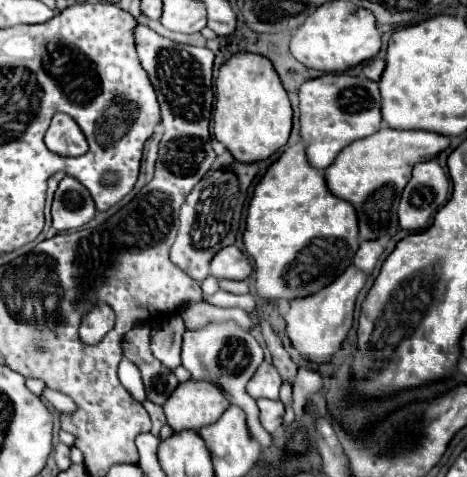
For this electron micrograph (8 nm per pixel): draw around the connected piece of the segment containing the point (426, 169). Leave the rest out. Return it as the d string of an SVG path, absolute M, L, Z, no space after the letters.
M436 159L418 163L400 199L400 227L408 231L424 231L436 211L448 201L448 191L450 181Z

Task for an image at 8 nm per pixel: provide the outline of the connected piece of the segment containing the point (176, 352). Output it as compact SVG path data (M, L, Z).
M170 313L162 319L162 329L152 337L152 355L168 369L176 369L180 365L180 345L182 345L184 323L180 315Z

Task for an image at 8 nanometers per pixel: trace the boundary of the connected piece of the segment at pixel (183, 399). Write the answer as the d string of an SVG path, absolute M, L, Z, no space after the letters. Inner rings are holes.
M186 381L180 383L164 403L168 425L178 433L184 429L198 431L214 423L230 407L224 393L212 381Z

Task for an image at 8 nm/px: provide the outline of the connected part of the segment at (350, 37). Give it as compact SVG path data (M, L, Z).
M328 1L320 5L292 35L290 53L308 69L324 73L340 73L370 61L380 51L380 35L376 31L376 17L350 1Z

